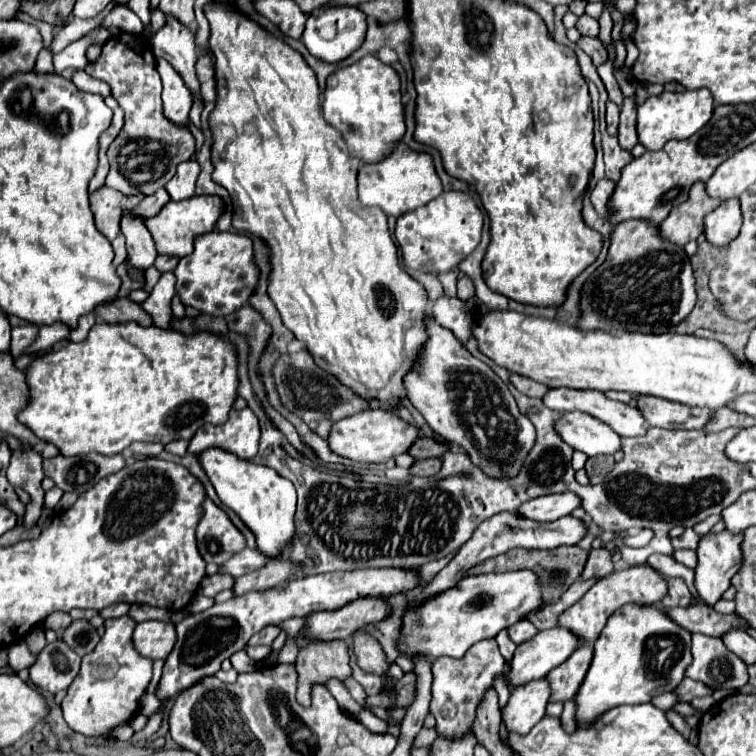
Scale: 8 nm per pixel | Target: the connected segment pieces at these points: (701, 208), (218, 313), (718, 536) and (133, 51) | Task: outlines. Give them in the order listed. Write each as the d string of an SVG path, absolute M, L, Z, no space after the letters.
M699 181L699 185L693 185L693 189L689 191L689 199L673 207L669 217L659 225L661 235L677 245L685 245L687 241L697 239L705 229L705 215L719 207L719 203L721 199L709 197L705 193L705 183Z
M209 231L195 237L193 253L179 259L177 269L177 295L185 307L195 307L213 317L225 317L247 305L257 285L257 269L253 267L253 243L239 233Z
M723 529L721 533L709 533L705 537L701 537L699 545L697 545L697 567L695 567L695 587L699 591L701 601L705 601L707 605L713 605L715 601L721 599L721 595L729 589L733 575L741 569L741 561L743 561L743 553L741 553L741 541L743 541L743 533L729 533L727 529Z
M119 33L103 45L103 51L97 61L87 65L87 73L93 75L95 79L105 81L111 87L111 95L119 103L119 107L125 111L125 125L121 133L115 137L113 145L109 145L109 175L105 179L105 185L111 189L121 191L123 195L151 195L157 189L165 187L165 183L173 177L177 165L181 161L187 161L195 153L195 137L191 135L189 129L177 127L169 123L163 117L163 107L161 107L161 77L155 69L155 57L153 51L149 49L149 39L133 37L129 33Z

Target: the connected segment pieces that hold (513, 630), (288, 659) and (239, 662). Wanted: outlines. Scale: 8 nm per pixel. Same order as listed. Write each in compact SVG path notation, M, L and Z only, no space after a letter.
M519 621L517 625L513 625L513 627L507 629L509 639L511 639L513 643L517 643L517 645L521 645L523 641L529 641L535 633L537 633L537 629L535 629L529 621Z
M289 641L289 643L279 651L279 661L281 661L281 663L295 663L297 651L299 651L299 647L297 647L293 641Z
M239 651L237 655L230 658L230 661L239 673L251 673L257 669L257 663L253 659L249 659L249 655L245 651Z

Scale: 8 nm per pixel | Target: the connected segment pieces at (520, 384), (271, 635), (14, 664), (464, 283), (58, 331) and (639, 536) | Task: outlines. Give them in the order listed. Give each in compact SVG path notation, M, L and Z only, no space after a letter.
M511 373L509 381L517 387L517 391L521 391L521 393L525 393L525 395L529 395L529 397L543 397L545 391L547 391L545 385L533 381L533 379L521 377L521 375L513 375L513 373Z
M267 625L265 629L261 629L259 633L255 633L247 645L271 645L273 639L279 635L279 629L275 625Z
M25 641L13 643L13 647L9 647L9 665L15 671L29 669L35 663L35 659L37 659L37 655L29 651L29 647L25 645Z
M461 277L461 279L457 281L457 297L459 297L461 301L467 301L467 299L471 299L473 295L475 295L473 281L471 281L469 277Z
M55 323L53 327L41 327L39 329L39 335L37 335L37 341L33 345L29 345L29 349L25 349L25 355L29 353L35 353L39 349L45 349L45 347L51 347L53 343L65 339L69 335L69 329L61 323Z
M643 529L640 532L628 535L622 539L623 543L629 547L643 547L653 538L653 531L651 529Z

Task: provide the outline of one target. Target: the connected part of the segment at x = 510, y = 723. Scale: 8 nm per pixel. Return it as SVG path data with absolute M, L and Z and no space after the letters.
M547 677L515 687L511 691L507 707L503 709L505 727L521 735L529 733L529 729L537 725L545 715L545 705L549 701L549 695L551 687Z

